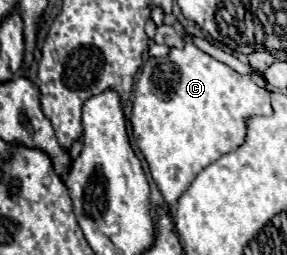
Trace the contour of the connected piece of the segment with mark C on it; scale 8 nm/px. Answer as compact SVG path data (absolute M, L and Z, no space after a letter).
M190 33L182 35L184 47L170 47L170 53L154 63L144 63L142 73L136 83L134 103L132 103L132 133L136 145L148 161L150 173L158 183L158 189L168 205L172 205L192 183L192 179L210 163L222 155L236 151L246 137L246 117L250 115L270 115L270 93L258 87L250 75L240 75L226 63L216 61L208 53L200 51Z

